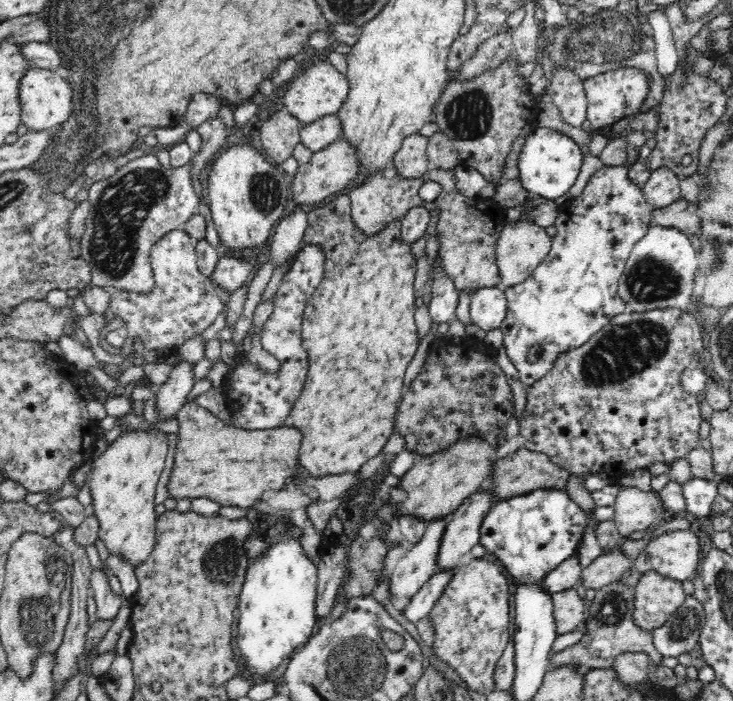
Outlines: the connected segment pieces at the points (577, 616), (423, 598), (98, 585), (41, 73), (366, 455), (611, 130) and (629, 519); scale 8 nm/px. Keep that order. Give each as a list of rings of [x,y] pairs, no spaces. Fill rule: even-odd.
[[[575,588],[553,594],[554,619],[557,634],[566,634],[583,627],[587,620],[588,603]]]
[[[442,570],[434,574],[414,597],[403,602],[404,615],[410,622],[416,624],[426,617],[441,600],[442,592],[449,586],[454,577],[455,570]]]
[[[93,570],[90,582],[92,592],[94,592],[94,600],[96,601],[95,613],[97,618],[102,620],[114,619],[122,606],[123,596],[112,590],[105,570]]]
[[[31,67],[20,82],[19,98],[22,109],[21,123],[29,131],[41,132],[51,131],[68,122],[70,114],[74,112],[72,104],[74,86],[68,82],[67,78],[60,78],[47,69],[36,69]]]
[[[340,195],[337,198],[332,197],[331,200],[324,202],[323,206],[314,207],[314,210],[308,211],[306,220],[308,221],[305,233],[303,234],[302,244],[318,243],[324,249],[324,278],[316,292],[309,298],[303,312],[302,333],[301,338],[304,340],[302,345],[305,346],[308,353],[308,374],[306,374],[306,382],[302,390],[302,394],[294,403],[290,414],[283,422],[284,427],[294,427],[302,433],[302,442],[300,442],[298,464],[304,466],[310,476],[314,478],[322,478],[330,474],[344,474],[352,472],[358,474],[362,465],[366,461],[375,457],[380,451],[390,449],[388,438],[393,433],[394,418],[398,410],[398,402],[402,396],[402,385],[404,382],[404,373],[406,367],[416,351],[422,347],[419,344],[418,328],[414,323],[414,280],[416,280],[416,259],[412,253],[410,244],[400,239],[400,219],[389,222],[379,233],[375,235],[364,235],[362,229],[358,229],[358,225],[354,225],[351,212],[351,201],[349,195]]]
[[[619,67],[584,80],[586,92],[587,120],[592,124],[592,130],[600,130],[608,140],[618,139],[631,126],[631,121],[642,113],[642,105],[650,92],[651,83],[648,74],[634,67]]]
[[[624,487],[613,504],[616,528],[624,539],[632,533],[643,531],[656,522],[664,509],[658,496],[652,491],[636,487]]]

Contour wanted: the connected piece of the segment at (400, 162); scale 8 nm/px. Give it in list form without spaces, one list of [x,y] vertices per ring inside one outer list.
[[[418,133],[404,138],[400,150],[393,156],[392,163],[402,178],[417,179],[430,169],[427,155],[429,138]]]

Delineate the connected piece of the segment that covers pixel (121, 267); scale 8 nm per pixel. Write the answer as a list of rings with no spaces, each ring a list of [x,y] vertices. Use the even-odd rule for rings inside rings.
[[[148,154],[129,161],[120,167],[113,176],[98,180],[89,189],[91,207],[85,219],[85,231],[81,238],[81,255],[90,265],[91,281],[99,287],[119,289],[126,292],[148,294],[154,288],[154,273],[151,267],[151,250],[171,230],[183,224],[198,213],[199,197],[194,191],[190,162],[182,167],[164,168],[156,155]],[[182,168],[188,174],[182,176]]]

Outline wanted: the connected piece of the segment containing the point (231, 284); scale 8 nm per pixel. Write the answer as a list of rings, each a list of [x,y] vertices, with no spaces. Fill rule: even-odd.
[[[220,257],[214,268],[210,280],[229,294],[240,288],[250,272],[255,268],[248,259],[236,259],[236,257]]]

